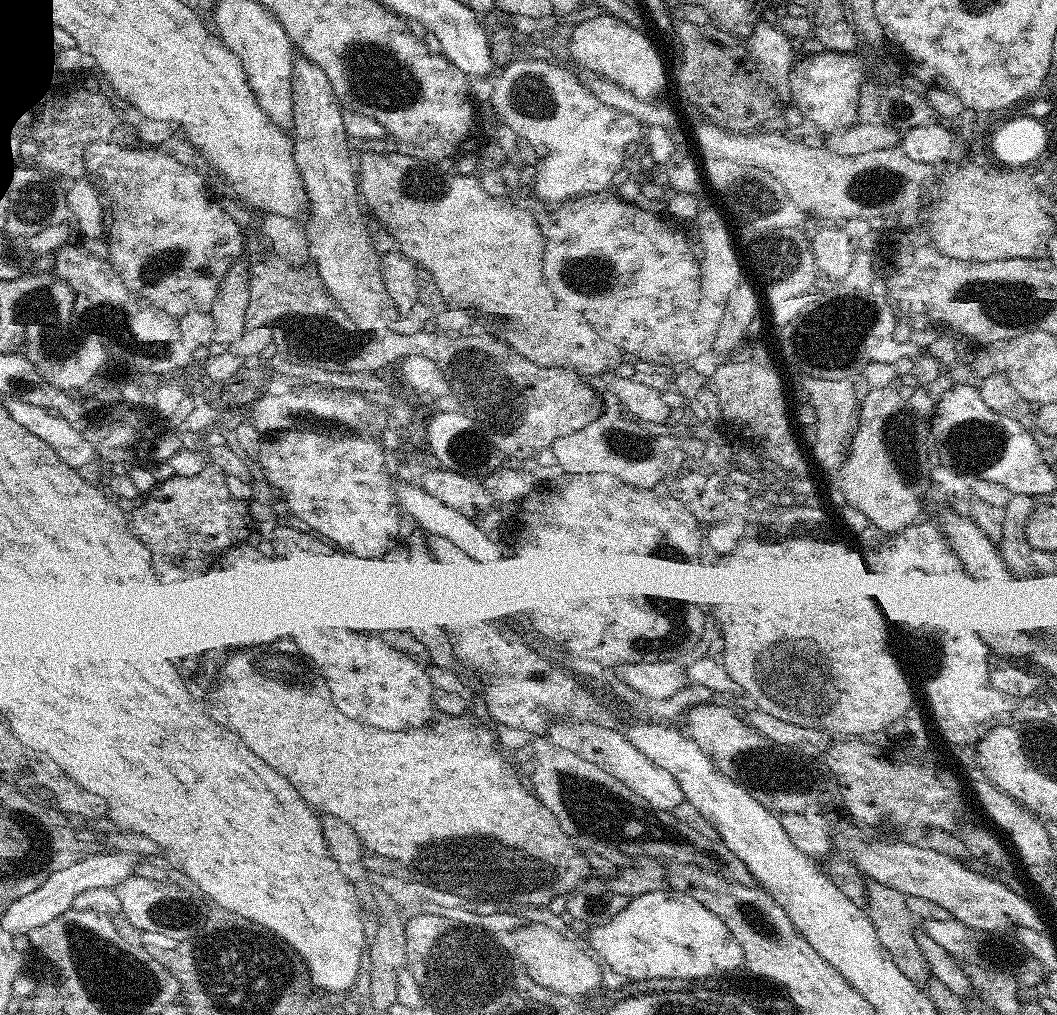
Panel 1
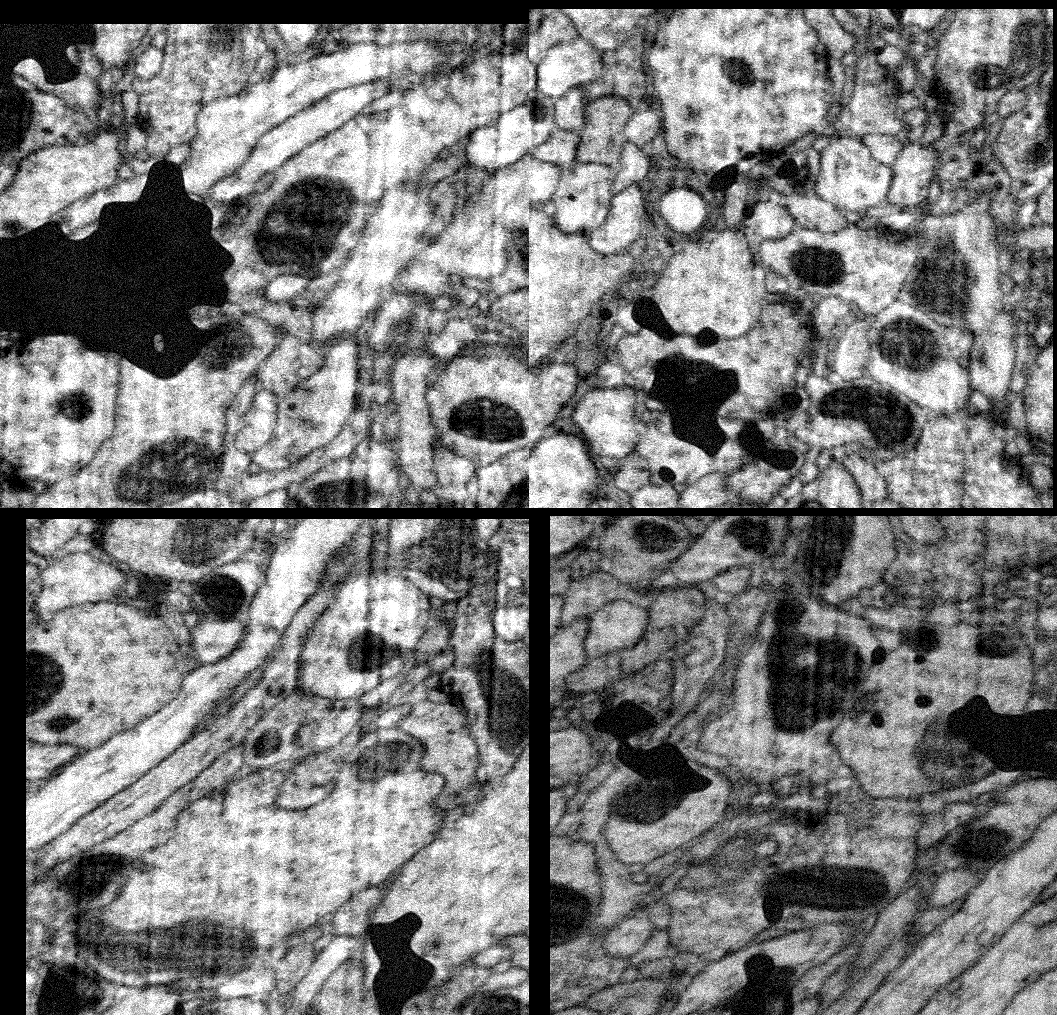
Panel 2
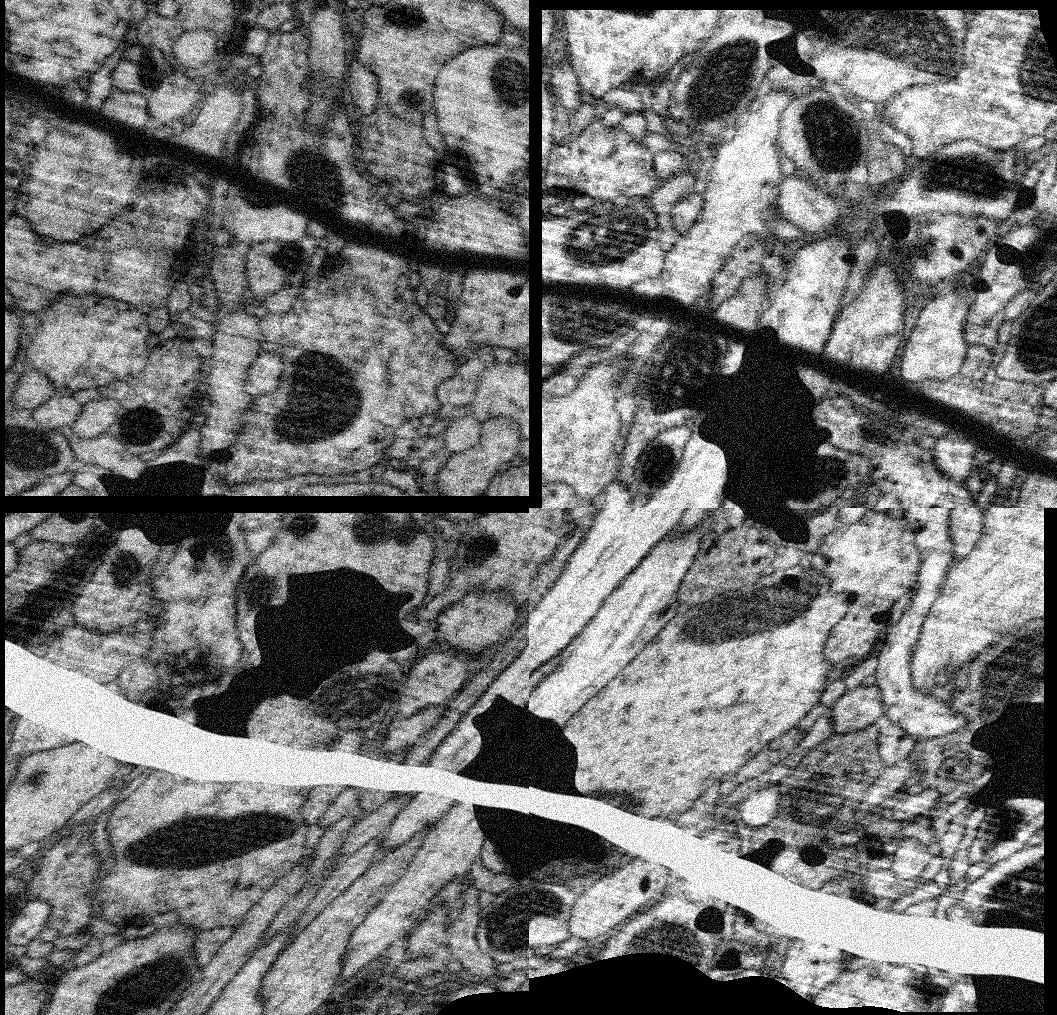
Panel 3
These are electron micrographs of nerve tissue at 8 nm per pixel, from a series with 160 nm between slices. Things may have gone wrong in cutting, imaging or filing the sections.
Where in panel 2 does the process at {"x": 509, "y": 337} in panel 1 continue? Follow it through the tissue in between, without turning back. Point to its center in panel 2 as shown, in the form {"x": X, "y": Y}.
{"x": 171, "y": 394}

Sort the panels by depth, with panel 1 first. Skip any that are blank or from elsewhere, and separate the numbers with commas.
1, 2, 3

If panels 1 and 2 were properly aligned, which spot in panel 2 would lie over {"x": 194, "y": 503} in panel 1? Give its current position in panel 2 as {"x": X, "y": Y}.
{"x": 498, "y": 660}

